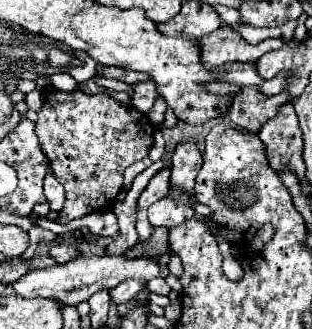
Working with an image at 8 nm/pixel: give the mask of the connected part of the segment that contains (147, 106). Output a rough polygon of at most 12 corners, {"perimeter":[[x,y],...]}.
{"perimeter":[[153,80],[135,82],[131,106],[139,112],[153,108],[157,88]]}

